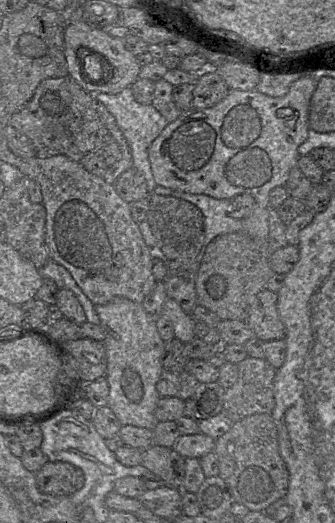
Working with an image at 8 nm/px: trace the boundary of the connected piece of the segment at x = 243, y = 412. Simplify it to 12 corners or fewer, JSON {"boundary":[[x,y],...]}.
{"boundary":[[264,357],[237,365],[223,412],[233,423],[272,414],[277,369]]}

